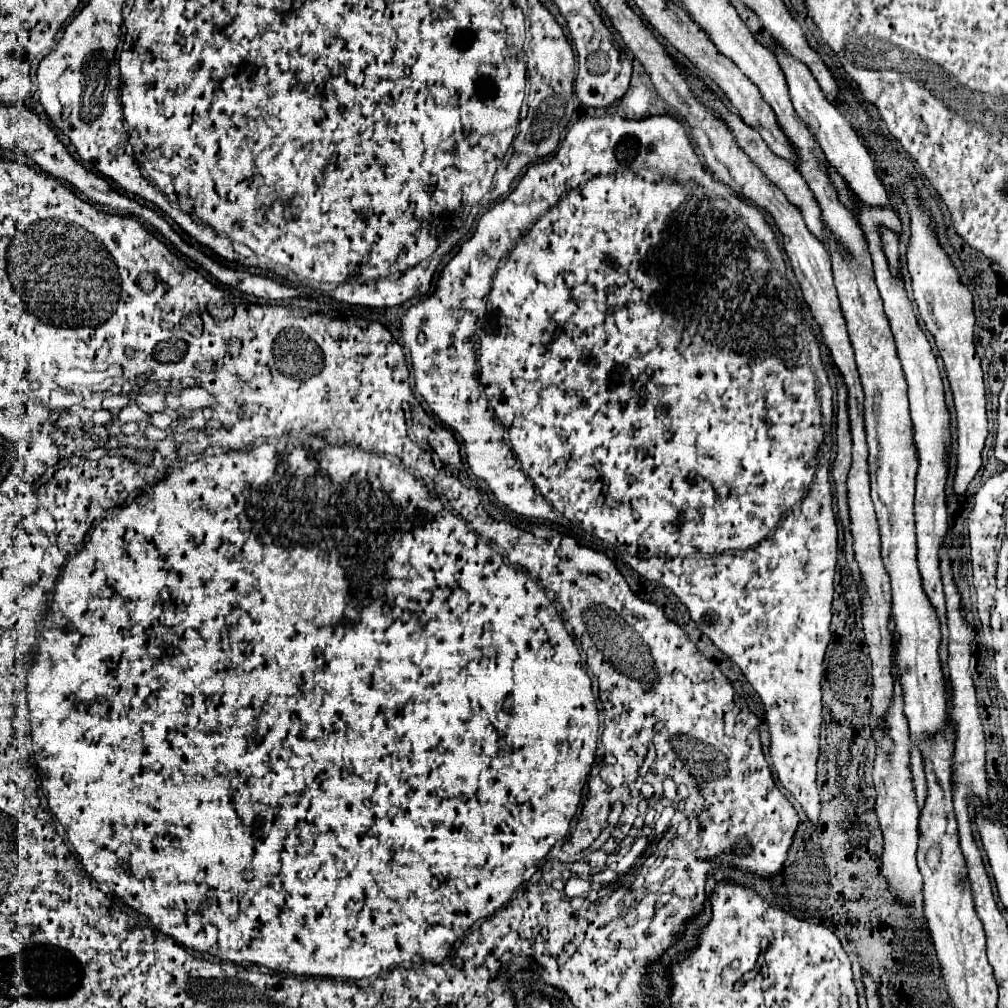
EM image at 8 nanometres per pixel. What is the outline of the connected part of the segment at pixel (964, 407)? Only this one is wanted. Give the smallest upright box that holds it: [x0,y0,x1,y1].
[905,181,987,495]

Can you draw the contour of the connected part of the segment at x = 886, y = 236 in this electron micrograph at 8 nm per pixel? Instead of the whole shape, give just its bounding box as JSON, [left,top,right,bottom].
[881,229,899,271]

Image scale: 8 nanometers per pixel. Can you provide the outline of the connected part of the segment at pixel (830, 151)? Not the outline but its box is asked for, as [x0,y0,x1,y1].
[773,45,891,207]

